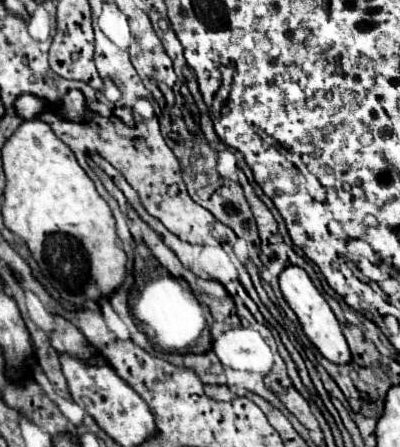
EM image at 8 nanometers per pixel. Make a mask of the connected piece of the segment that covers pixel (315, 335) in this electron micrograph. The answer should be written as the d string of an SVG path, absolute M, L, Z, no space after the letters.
M288 265L282 273L280 273L280 289L282 295L286 299L286 303L290 305L290 309L296 313L304 333L308 335L308 339L318 347L318 351L332 363L348 363L350 361L350 349L346 345L346 339L340 331L340 323L334 317L330 305L326 303L326 299L322 297L322 293L314 287L314 283L310 281L308 273L298 267L298 265Z

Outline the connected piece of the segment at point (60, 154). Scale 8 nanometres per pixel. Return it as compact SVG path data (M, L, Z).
M32 119L24 121L14 131L14 135L4 143L2 161L6 173L4 205L2 205L4 225L14 235L18 235L28 243L42 273L52 279L62 299L66 299L76 309L84 309L86 303L90 301L96 303L100 297L110 297L114 289L118 289L124 281L126 253L120 247L120 239L116 235L116 225L108 203L96 193L92 179L78 165L74 153L54 135L48 123Z

